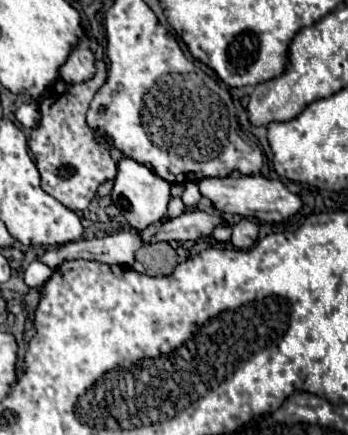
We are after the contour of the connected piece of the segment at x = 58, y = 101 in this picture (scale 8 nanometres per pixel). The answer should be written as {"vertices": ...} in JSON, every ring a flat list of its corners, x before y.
{"vertices":[[101,60,95,62,95,68,97,68,97,72,95,72,89,80,85,80,85,82,69,84,69,82,65,82,65,80,61,80,61,78,59,78,57,82,53,82,53,84,45,90,45,94,37,100,41,118,39,118,37,126,31,130,31,134,29,134,29,148,31,148,33,156,35,156,35,164,37,164,37,170,39,170,39,174,41,174,41,188,43,188,47,194,51,194,53,198,57,198,65,208,69,208,69,210,73,210,73,212,85,210,85,208,89,206,89,202,93,200,97,188,99,188,103,182,115,178,115,166,117,166,115,160,113,160,111,154,109,154,109,148,107,148,105,144,97,142,97,138,95,138,97,130,91,128,91,126,87,124,87,118,85,118,85,114,87,114,87,110,89,110,89,104,91,104,91,100,93,100,93,96,95,96,95,92,105,84,105,76,107,76,108,68,105,66,105,62]]}

